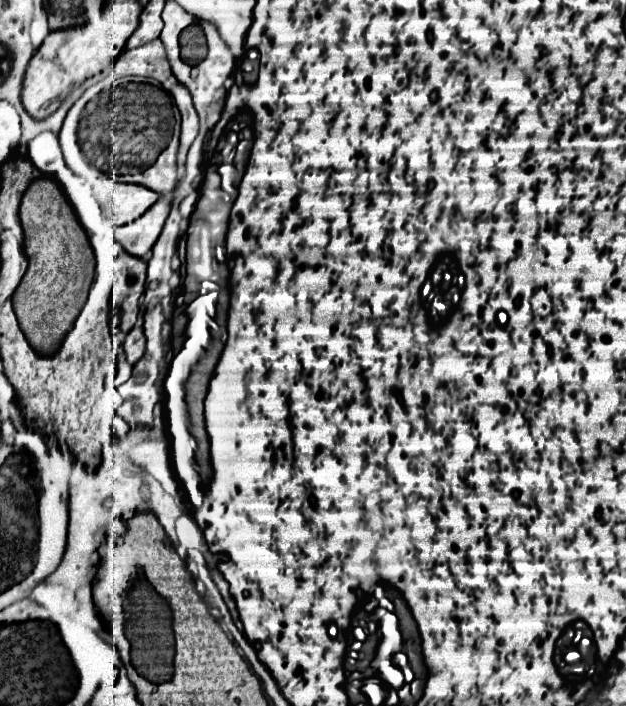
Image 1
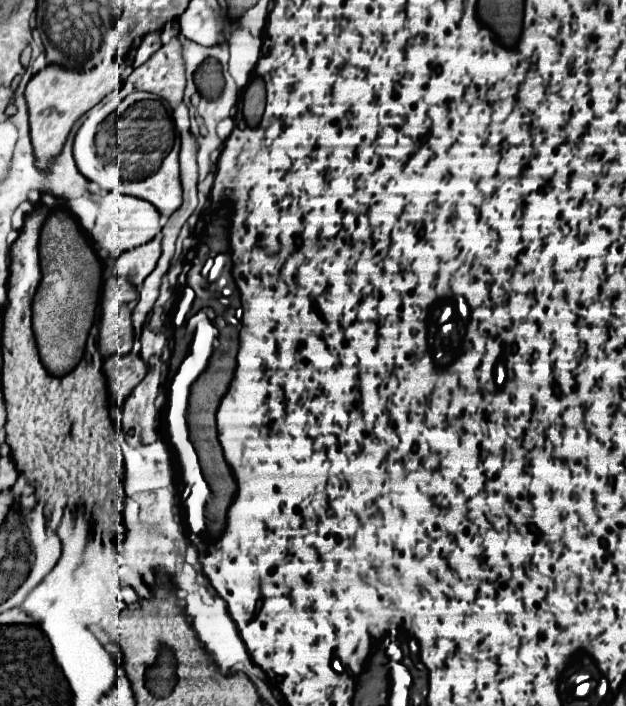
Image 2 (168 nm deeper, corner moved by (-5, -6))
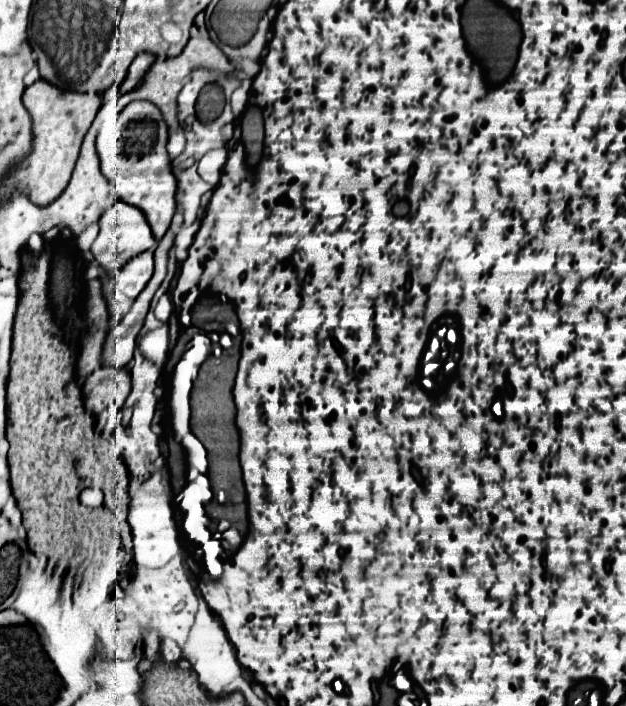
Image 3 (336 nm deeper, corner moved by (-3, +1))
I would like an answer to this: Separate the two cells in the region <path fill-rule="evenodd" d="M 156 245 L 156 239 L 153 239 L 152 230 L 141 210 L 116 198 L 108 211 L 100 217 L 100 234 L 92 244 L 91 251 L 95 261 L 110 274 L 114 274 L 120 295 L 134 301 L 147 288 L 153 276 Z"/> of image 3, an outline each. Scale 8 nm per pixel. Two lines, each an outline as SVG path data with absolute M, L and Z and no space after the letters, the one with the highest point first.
M116 198L108 211L100 217L100 234L92 244L91 251L95 261L116 277L128 261L143 255L147 250L154 250L156 245L156 239L153 239L152 230L141 210Z
M147 250L143 255L136 256L128 261L121 272L114 277L117 283L117 291L124 295L125 299L136 300L144 288L147 288L154 272L154 250Z

